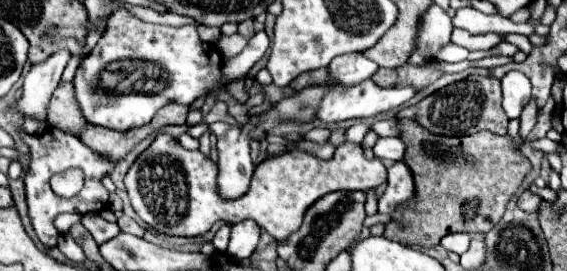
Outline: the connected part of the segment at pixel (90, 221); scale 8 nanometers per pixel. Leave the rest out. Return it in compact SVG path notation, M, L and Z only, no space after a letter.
M93 213L83 215L83 217L81 217L81 223L89 229L89 233L93 235L93 239L95 239L97 245L101 245L101 243L105 243L105 241L109 241L109 239L113 239L113 237L119 235L117 223L109 223L109 221L105 221L103 217L93 215Z

